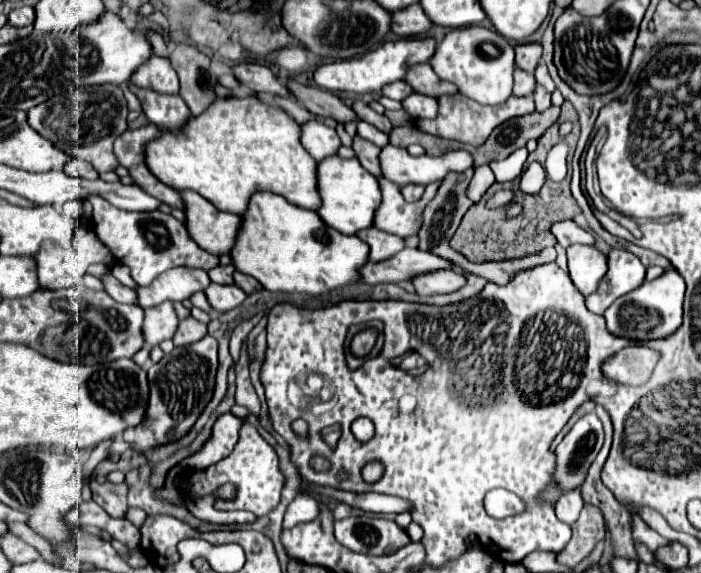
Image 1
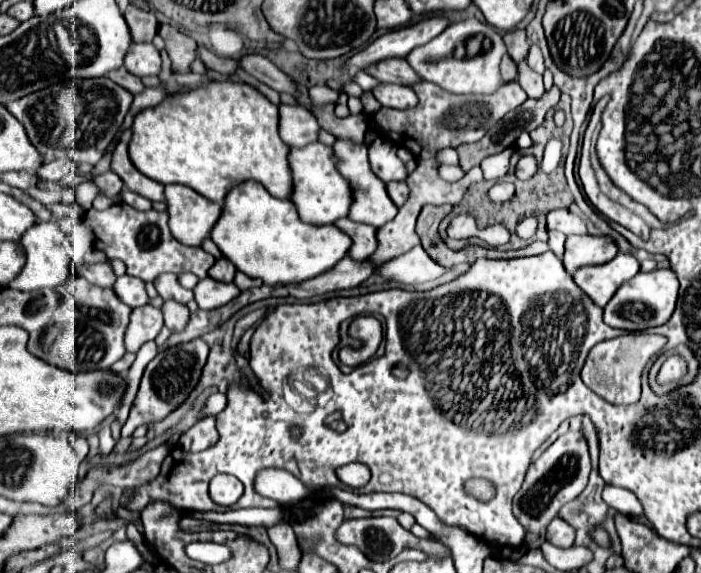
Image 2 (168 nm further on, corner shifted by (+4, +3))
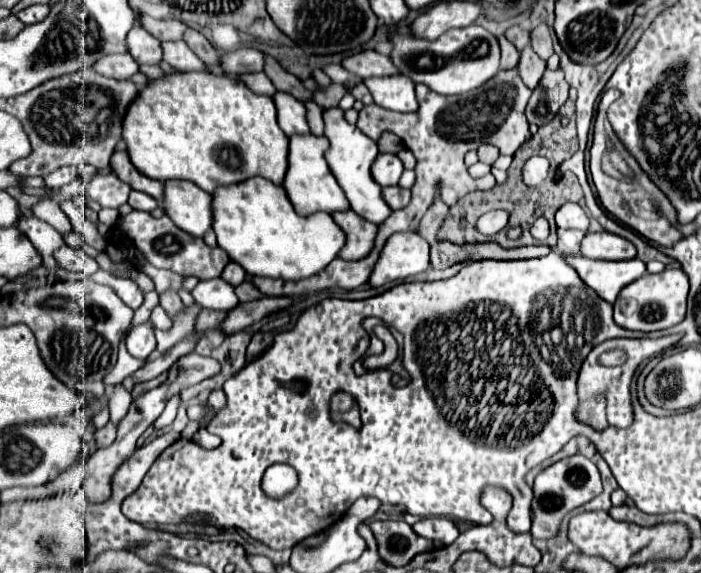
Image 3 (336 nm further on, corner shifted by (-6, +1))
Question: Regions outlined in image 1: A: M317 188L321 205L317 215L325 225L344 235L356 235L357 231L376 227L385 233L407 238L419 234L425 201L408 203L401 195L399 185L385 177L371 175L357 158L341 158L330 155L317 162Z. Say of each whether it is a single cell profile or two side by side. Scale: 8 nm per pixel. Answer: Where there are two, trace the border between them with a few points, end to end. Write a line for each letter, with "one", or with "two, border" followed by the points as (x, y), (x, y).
A: two, border (378, 178), (380, 202), (374, 211), (372, 226)

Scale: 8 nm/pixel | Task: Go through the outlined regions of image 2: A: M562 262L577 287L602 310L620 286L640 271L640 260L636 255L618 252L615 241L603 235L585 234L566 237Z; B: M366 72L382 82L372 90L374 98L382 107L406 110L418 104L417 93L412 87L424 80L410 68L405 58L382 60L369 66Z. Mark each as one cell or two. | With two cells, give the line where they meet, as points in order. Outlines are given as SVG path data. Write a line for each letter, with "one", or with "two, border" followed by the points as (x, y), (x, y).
A: two, border (618, 253), (604, 263), (584, 265), (572, 275)
B: two, border (382, 83), (409, 85), (411, 87)

